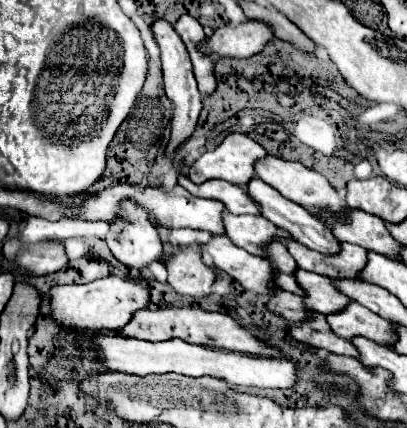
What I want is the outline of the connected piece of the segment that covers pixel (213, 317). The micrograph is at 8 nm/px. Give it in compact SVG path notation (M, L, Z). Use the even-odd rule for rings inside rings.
M162 308L162 310L140 310L134 314L134 318L122 328L126 336L134 336L148 342L162 342L170 338L180 338L190 344L200 346L212 346L212 348L224 348L224 350L236 350L246 352L254 356L284 356L278 348L270 346L268 342L252 336L244 326L240 326L232 316L224 312L204 312L200 308Z

